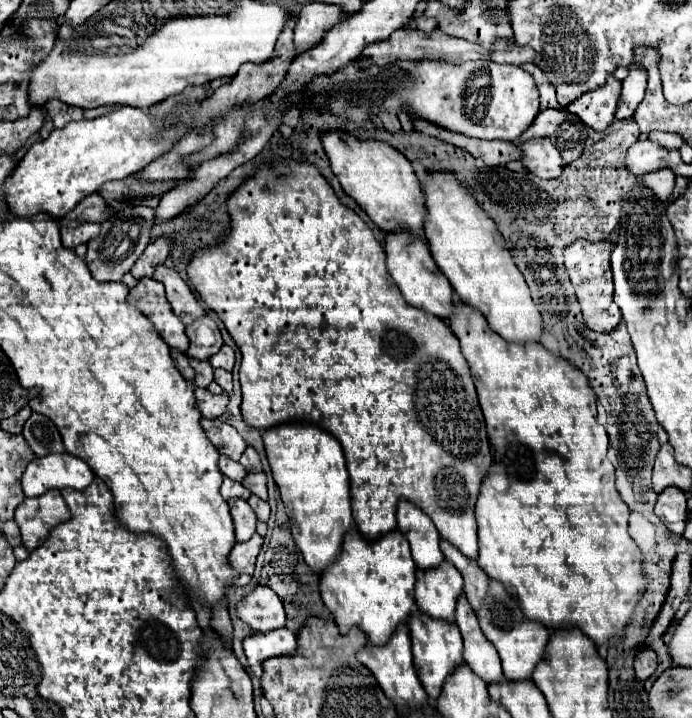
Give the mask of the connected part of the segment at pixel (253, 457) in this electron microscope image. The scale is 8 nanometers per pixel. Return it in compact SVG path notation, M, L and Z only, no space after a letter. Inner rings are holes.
M251 446L243 452L243 456L241 456L239 464L241 464L247 472L261 472L261 460L259 460L257 452L255 452Z

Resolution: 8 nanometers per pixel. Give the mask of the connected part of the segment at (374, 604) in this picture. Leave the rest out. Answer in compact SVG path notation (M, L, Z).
M357 528L347 530L343 536L343 550L339 550L335 566L319 578L321 598L335 616L341 634L347 634L351 626L357 626L373 644L383 646L395 628L409 618L411 608L415 606L415 570L417 566L411 558L409 542L399 530L393 530L387 536L383 534L379 542L363 542Z

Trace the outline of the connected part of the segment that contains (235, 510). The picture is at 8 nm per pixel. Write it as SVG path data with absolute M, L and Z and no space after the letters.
M231 498L227 504L229 504L229 512L233 518L233 526L235 526L235 540L247 542L255 534L255 524L257 524L255 512L241 498Z

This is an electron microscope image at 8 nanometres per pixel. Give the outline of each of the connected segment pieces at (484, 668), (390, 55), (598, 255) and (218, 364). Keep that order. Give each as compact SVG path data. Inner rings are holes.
M463 594L459 596L459 602L455 606L455 624L459 626L463 644L465 644L463 660L485 682L499 680L503 676L499 654L497 654L495 646L491 646L491 642L487 642L487 638L483 636L477 616L471 610L471 606L467 606L467 598L463 598Z
M395 30L389 38L383 42L375 42L363 50L359 58L367 58L369 62L375 62L377 66L387 66L387 62L397 62L397 60L421 60L421 58L443 58L447 62L465 62L465 60L479 60L481 58L481 46L453 38L443 34L441 30L435 32L431 38L423 38L417 32L405 32L405 30Z
M577 240L563 250L565 268L577 290L577 300L583 310L585 326L591 328L593 332L613 330L621 320L619 306L615 306L613 302L613 274L611 274L611 264L609 264L611 250L613 250L613 244L607 240L597 242L597 244L591 244L587 240Z
M223 346L217 354L213 354L213 356L209 358L209 364L211 364L213 368L223 368L223 370L231 372L233 366L235 366L235 352L233 352L229 346Z

